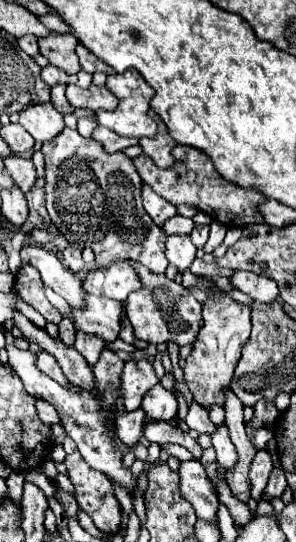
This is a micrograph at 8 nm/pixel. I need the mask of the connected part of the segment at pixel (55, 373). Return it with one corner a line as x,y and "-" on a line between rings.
40,353
40,355
38,355
38,369
40,369
42,373
46,373
48,377
52,377
56,383
60,383
60,385
64,385
64,387
72,387
72,385
66,381
66,377
64,377
58,361
56,361
50,353

